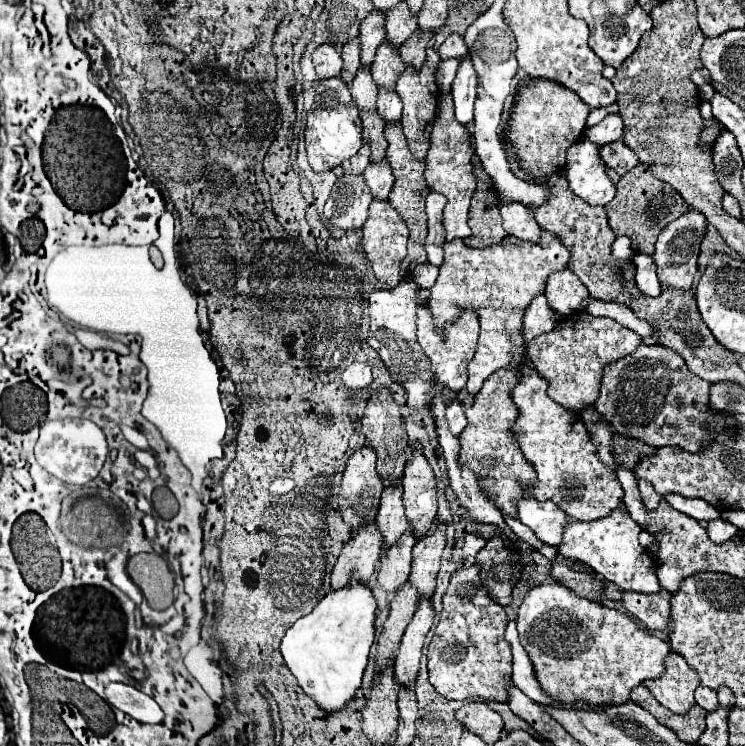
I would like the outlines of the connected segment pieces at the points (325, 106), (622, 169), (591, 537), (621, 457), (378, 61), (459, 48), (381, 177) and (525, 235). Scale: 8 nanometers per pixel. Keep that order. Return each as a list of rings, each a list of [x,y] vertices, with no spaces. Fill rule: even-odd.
[[[327,78],[321,80],[315,90],[315,102],[307,116],[307,128],[305,128],[305,144],[307,144],[307,156],[309,164],[315,172],[333,170],[343,160],[355,156],[355,152],[361,148],[361,118],[359,108],[351,100],[349,88],[341,78]]]
[[[623,142],[601,146],[601,158],[605,160],[607,168],[613,168],[621,176],[639,164],[635,152],[627,148]]]
[[[619,506],[609,516],[593,522],[567,520],[567,524],[563,526],[563,540],[557,546],[557,552],[563,558],[579,560],[591,566],[597,574],[617,584],[621,590],[633,590],[633,592],[645,592],[645,594],[657,592],[661,586],[655,576],[655,560],[651,560],[651,554],[639,544],[637,540],[639,532],[641,528],[629,516],[627,508]]]
[[[621,434],[613,436],[613,442],[615,442],[615,448],[613,448],[615,460],[621,466],[627,466],[631,470],[633,470],[635,464],[639,464],[639,460],[643,456],[655,454],[655,448],[653,446],[647,446],[645,442],[639,442],[639,440],[633,440],[633,438],[625,438]]]
[[[383,40],[371,64],[371,74],[375,84],[379,88],[395,88],[395,82],[403,70],[405,70],[405,62],[401,60],[399,52],[391,48],[389,40]]]
[[[449,34],[447,40],[439,46],[439,56],[441,60],[447,60],[447,58],[459,58],[459,56],[467,56],[469,50],[467,50],[467,44],[463,40],[461,34]]]
[[[387,158],[379,160],[379,162],[371,162],[365,172],[363,172],[367,186],[371,188],[371,194],[375,198],[387,198],[391,186],[393,186],[393,174],[391,174],[391,166],[387,162]]]
[[[509,202],[509,204],[503,204],[499,210],[503,216],[503,228],[507,234],[517,236],[521,240],[529,240],[533,244],[541,240],[539,224],[533,218],[533,212],[529,212],[529,208],[517,202]]]

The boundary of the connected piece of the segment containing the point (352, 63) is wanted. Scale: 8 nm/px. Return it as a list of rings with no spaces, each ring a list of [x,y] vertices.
[[[353,38],[353,40],[349,40],[349,42],[343,46],[343,52],[341,52],[341,56],[343,56],[341,78],[343,78],[345,82],[351,82],[353,76],[355,76],[355,72],[357,72],[357,68],[361,66],[361,62],[359,62],[359,50],[361,50],[359,38]]]

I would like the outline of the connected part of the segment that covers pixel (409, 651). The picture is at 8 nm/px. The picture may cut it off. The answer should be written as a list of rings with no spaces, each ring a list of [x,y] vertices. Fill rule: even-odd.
[[[421,598],[417,612],[403,634],[401,646],[399,646],[397,656],[395,656],[395,678],[399,684],[409,686],[415,682],[417,672],[419,672],[421,650],[423,650],[427,632],[433,626],[433,618],[435,618],[435,608],[433,608],[431,600]]]

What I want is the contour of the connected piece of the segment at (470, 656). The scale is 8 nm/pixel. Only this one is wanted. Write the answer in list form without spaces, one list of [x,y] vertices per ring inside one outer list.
[[[473,564],[469,568],[459,568],[451,574],[449,588],[443,596],[443,614],[427,650],[429,682],[447,700],[505,702],[507,700],[505,686],[511,680],[511,646],[503,638],[503,634],[505,634],[509,618],[505,614],[505,608],[499,602],[495,602],[489,596],[487,588],[481,584],[479,572],[481,572],[481,566]]]

